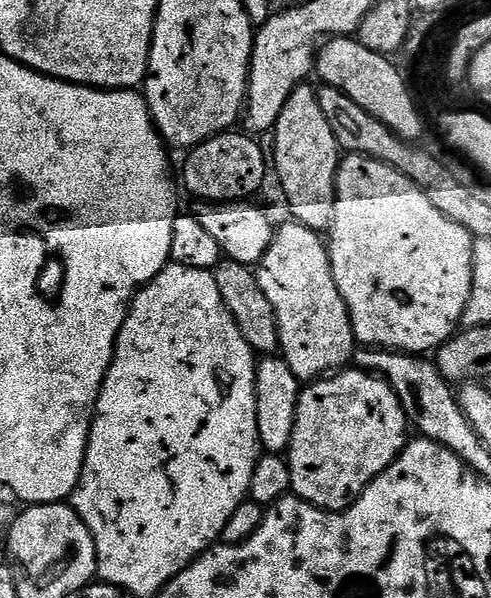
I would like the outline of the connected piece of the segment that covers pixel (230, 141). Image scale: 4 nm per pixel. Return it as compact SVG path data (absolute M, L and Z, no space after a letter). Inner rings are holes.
M225 132L215 134L200 146L187 151L184 162L184 186L193 199L209 204L239 202L247 199L247 194L256 194L264 182L264 173L269 173L266 150L259 146L255 137L247 133ZM264 158L265 162L264 163ZM268 165L268 166L267 166Z

